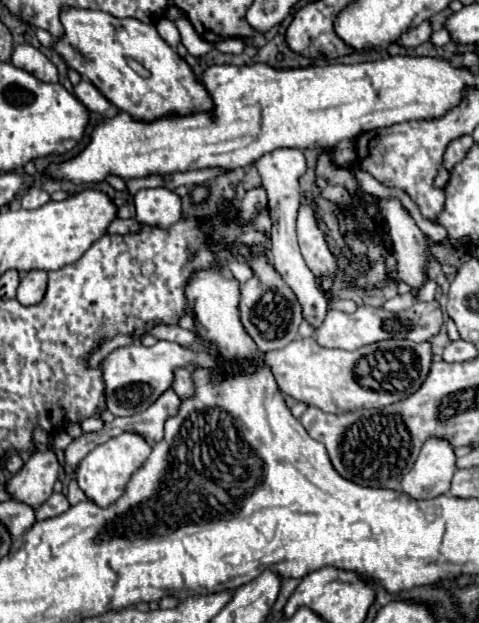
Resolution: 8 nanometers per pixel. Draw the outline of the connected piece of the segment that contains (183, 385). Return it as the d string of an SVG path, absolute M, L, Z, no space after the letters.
M182 366L182 368L176 368L176 370L174 370L174 382L172 382L172 388L174 388L174 392L176 392L180 398L192 396L194 384L192 384L190 370L188 370L188 368Z

